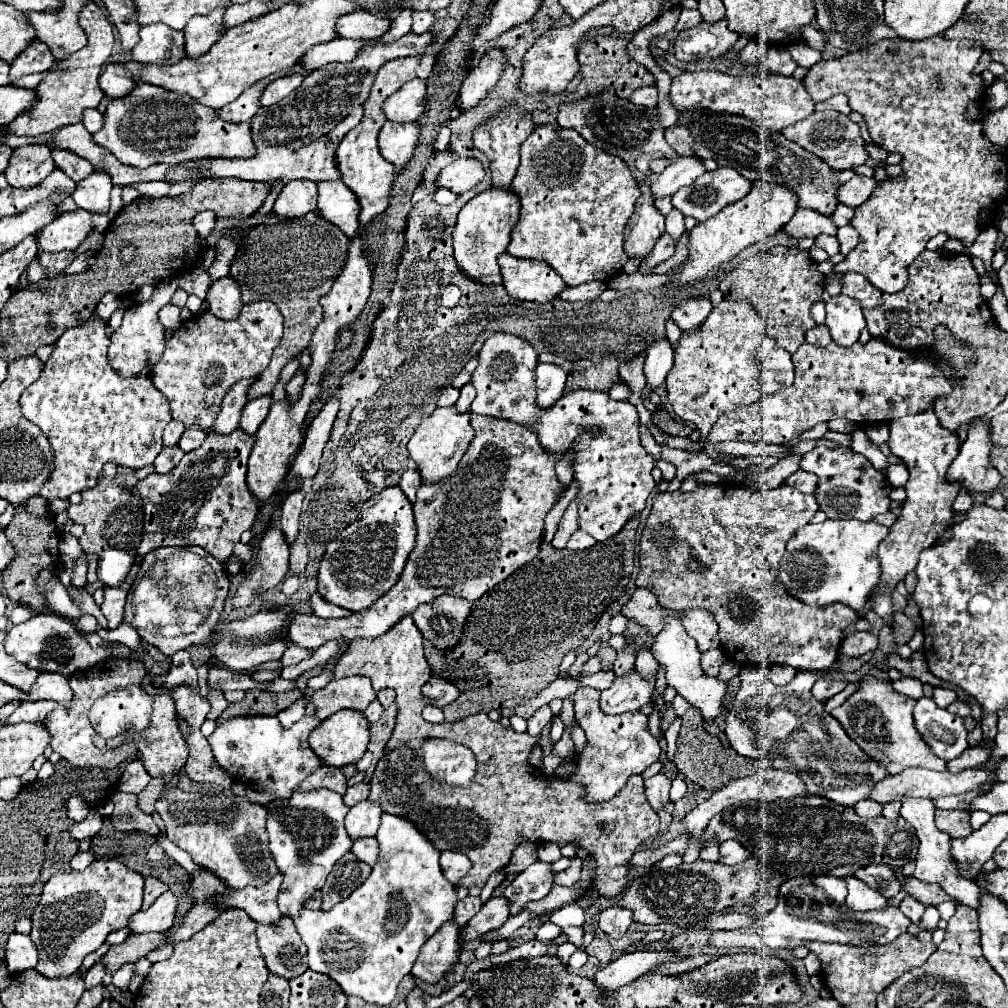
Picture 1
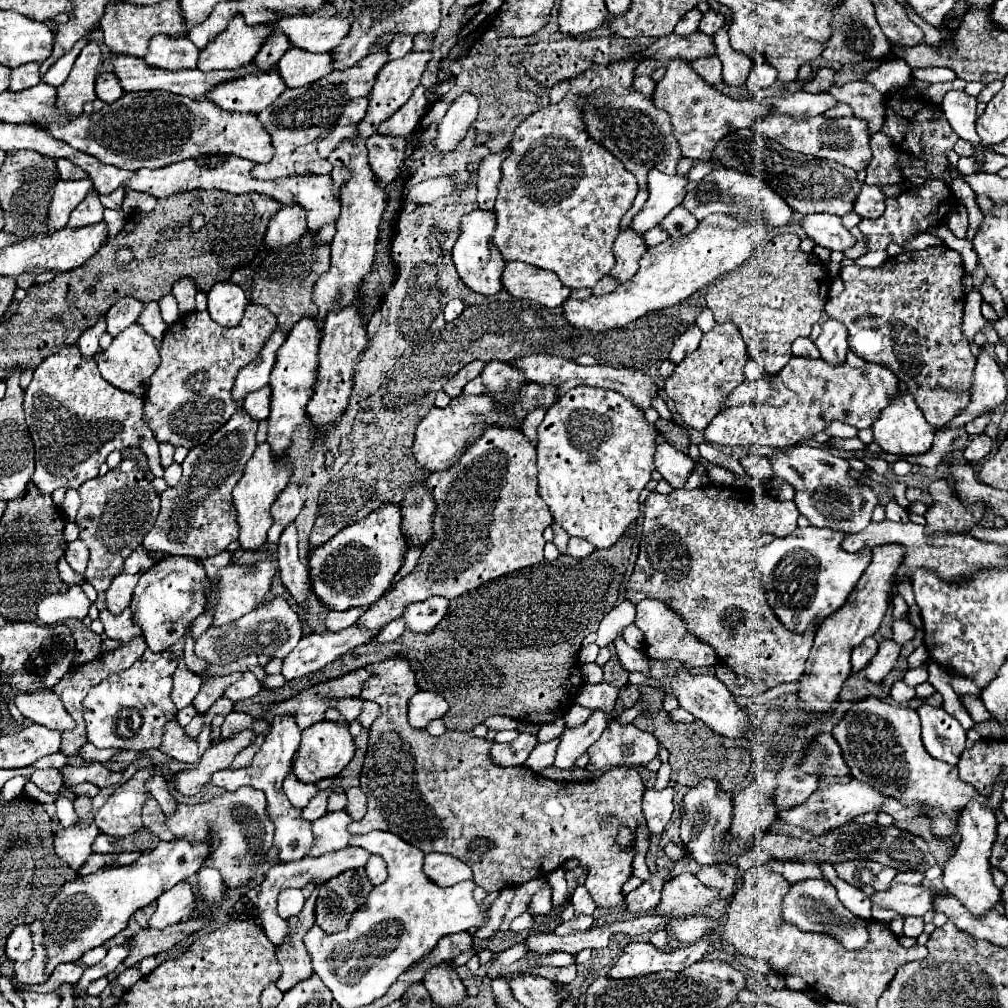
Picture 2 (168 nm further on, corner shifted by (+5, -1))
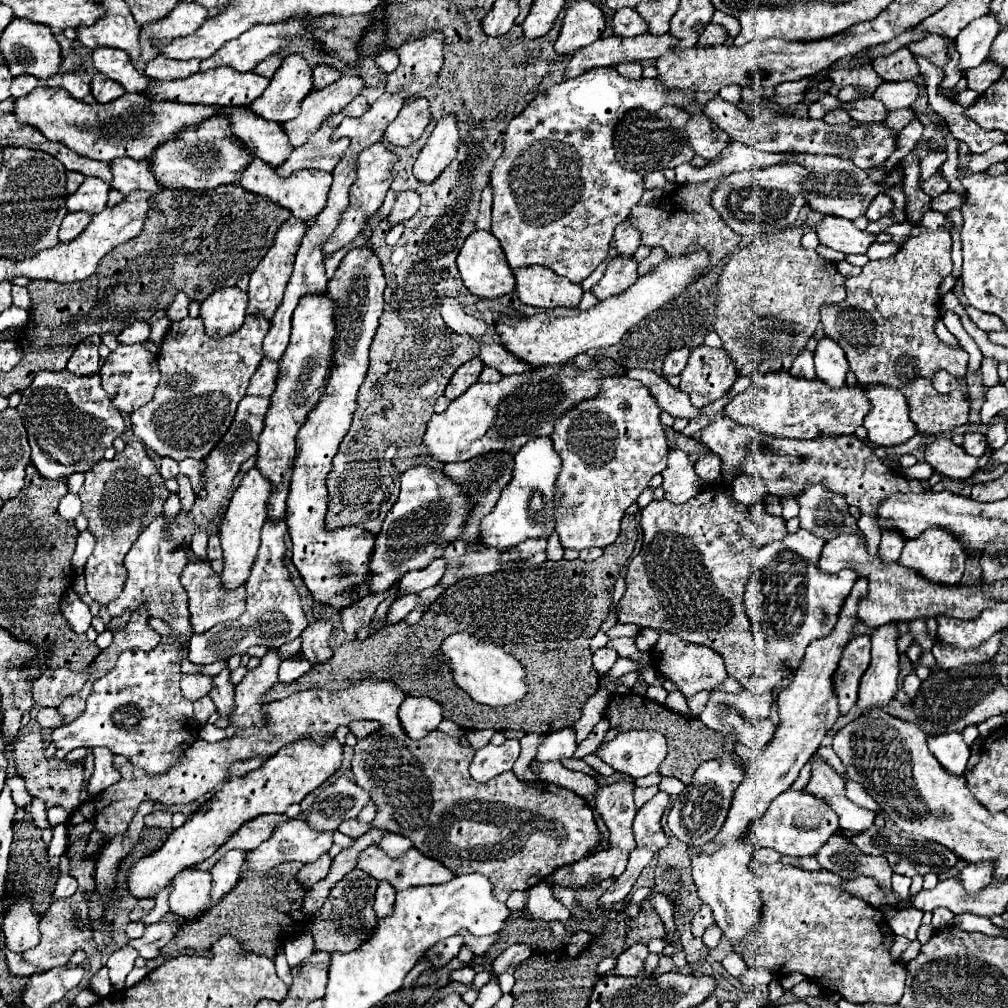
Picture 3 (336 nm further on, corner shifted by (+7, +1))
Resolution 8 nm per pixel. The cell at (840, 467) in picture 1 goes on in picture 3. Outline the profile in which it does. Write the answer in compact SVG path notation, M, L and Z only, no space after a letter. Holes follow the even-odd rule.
M807 488L797 502L801 506L801 528L821 536L825 542L839 534L861 532L857 520L849 514L849 506L835 492L825 492L825 488Z

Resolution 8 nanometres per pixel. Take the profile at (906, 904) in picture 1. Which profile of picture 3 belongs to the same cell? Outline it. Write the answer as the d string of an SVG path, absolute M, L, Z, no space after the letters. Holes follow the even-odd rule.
M905 908L905 910L899 910L893 920L889 920L889 926L893 928L893 932L897 936L905 936L907 940L915 940L917 930L921 926L921 918L923 918L921 910Z

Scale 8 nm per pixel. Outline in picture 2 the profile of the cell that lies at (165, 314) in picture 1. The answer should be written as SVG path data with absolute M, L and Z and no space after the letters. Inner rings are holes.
M133 297L121 298L117 300L109 310L107 310L107 332L119 334L121 330L125 330L127 326L135 323L139 314L143 312L145 304L141 300Z

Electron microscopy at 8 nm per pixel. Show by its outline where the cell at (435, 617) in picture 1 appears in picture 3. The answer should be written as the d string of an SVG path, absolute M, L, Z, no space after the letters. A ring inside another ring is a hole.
M407 594L403 598L397 598L391 608L389 608L389 614L387 614L387 624L395 624L395 622L401 622L413 608L417 606L417 596L415 594Z

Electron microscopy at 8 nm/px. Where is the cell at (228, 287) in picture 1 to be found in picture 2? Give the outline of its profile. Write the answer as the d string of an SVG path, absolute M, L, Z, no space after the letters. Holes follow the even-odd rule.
M229 280L213 284L207 294L207 300L209 300L211 318L221 326L239 324L243 310L247 306L247 298L245 298L245 292L241 290L241 286L233 284Z

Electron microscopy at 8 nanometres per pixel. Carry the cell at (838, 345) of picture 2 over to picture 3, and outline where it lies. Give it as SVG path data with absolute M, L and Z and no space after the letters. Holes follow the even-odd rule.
M819 340L815 350L815 374L817 380L825 382L829 388L841 388L845 384L849 364L841 346L835 340Z

